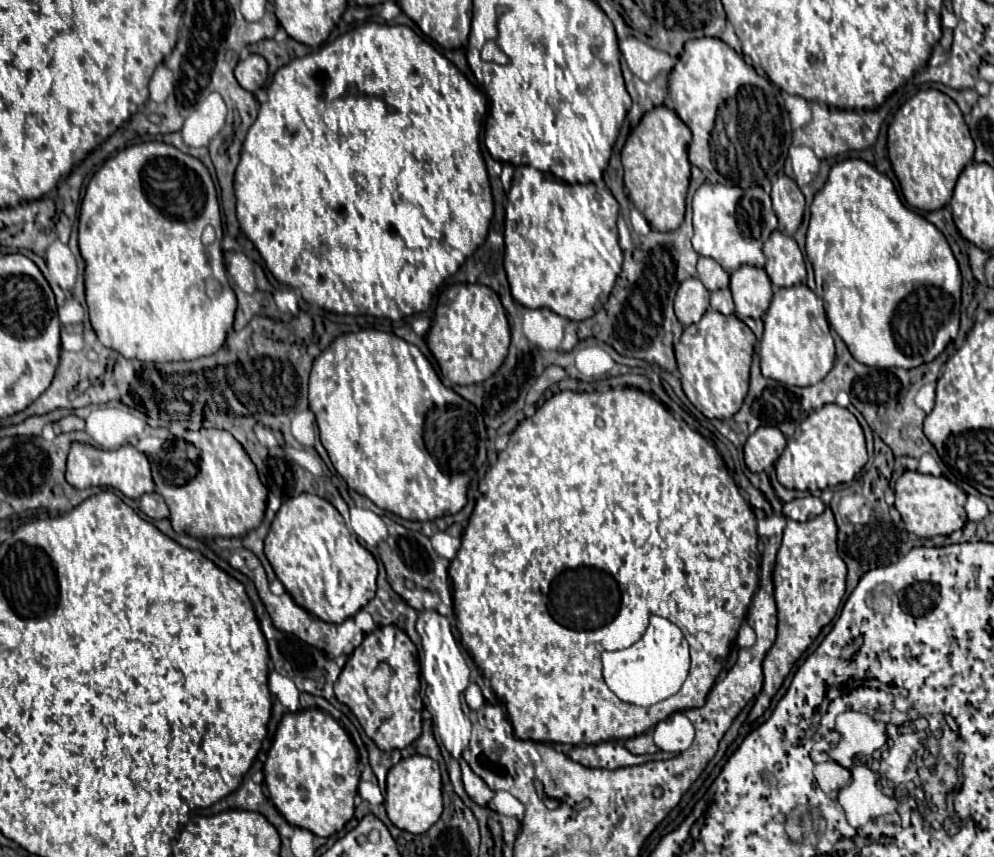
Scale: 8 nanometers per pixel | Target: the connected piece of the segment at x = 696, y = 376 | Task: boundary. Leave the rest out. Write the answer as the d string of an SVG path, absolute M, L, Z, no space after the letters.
M709 309L685 335L675 345L675 355L687 399L709 419L733 417L749 391L749 367L755 347L753 331L735 315L725 317Z

